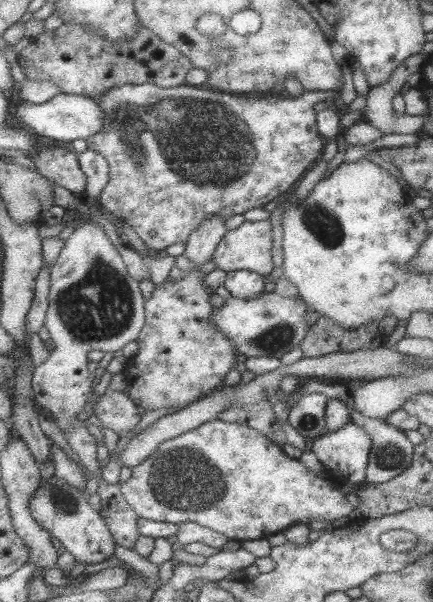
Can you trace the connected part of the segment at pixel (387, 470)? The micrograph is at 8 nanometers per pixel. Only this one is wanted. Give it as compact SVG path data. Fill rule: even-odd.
M356 413L351 422L360 426L370 436L371 450L365 470L367 483L387 482L409 468L414 458L414 445L406 433L381 419L363 417Z

